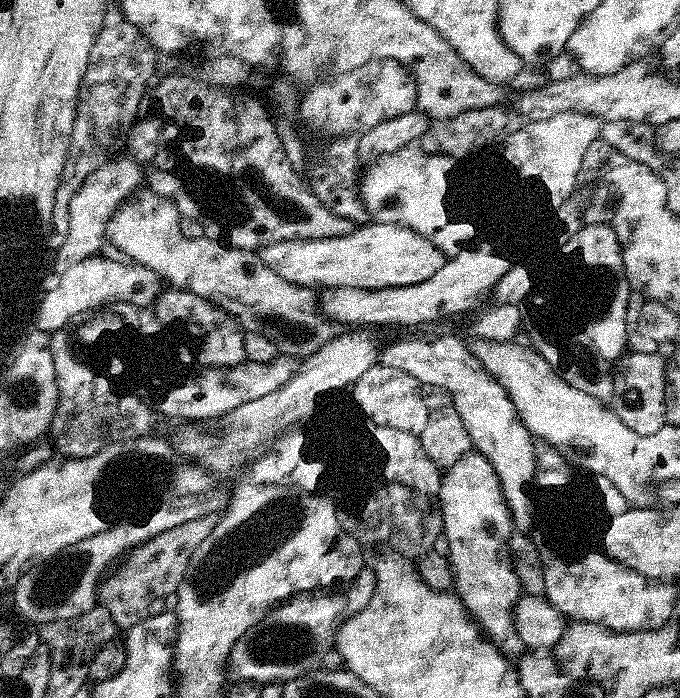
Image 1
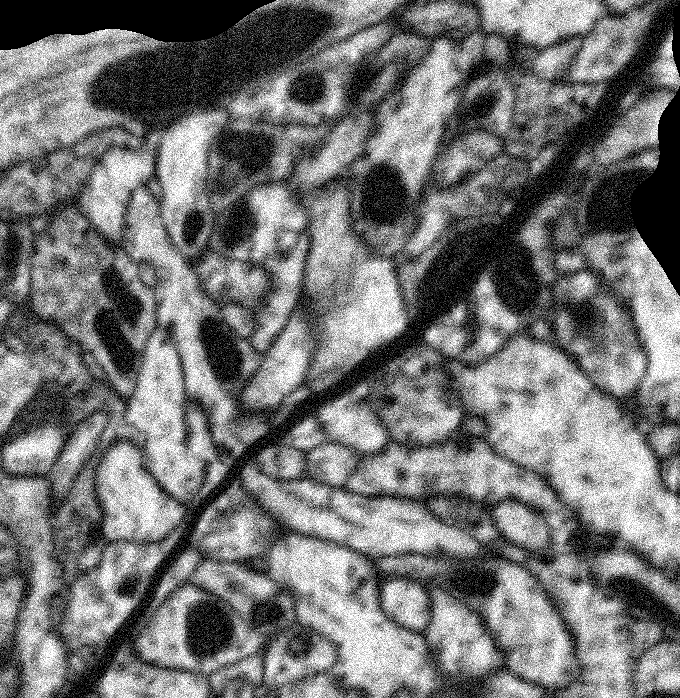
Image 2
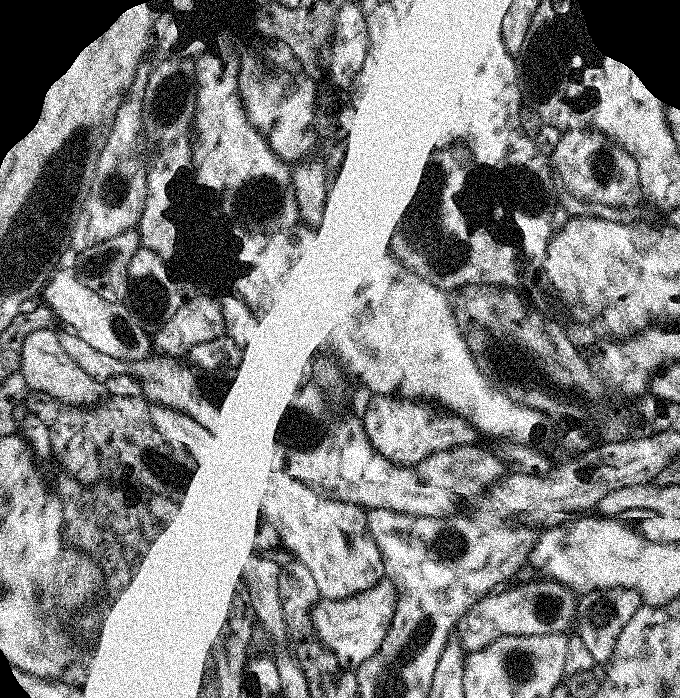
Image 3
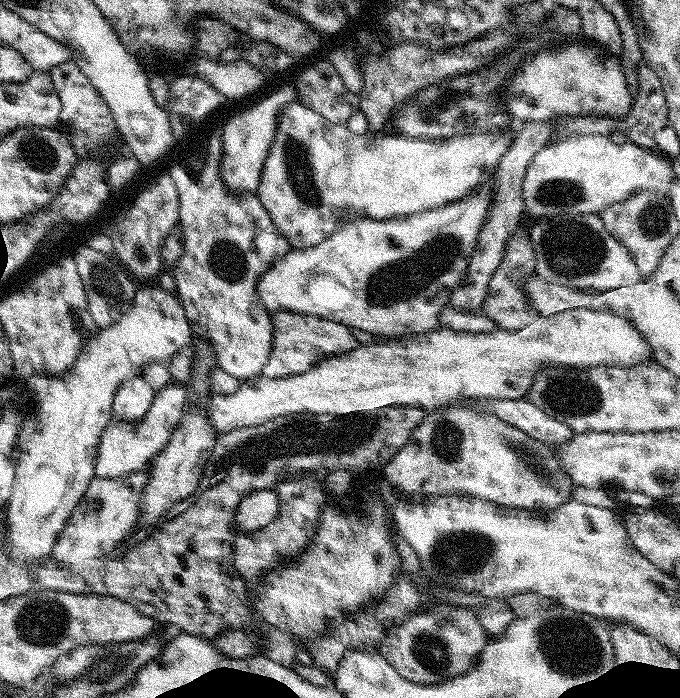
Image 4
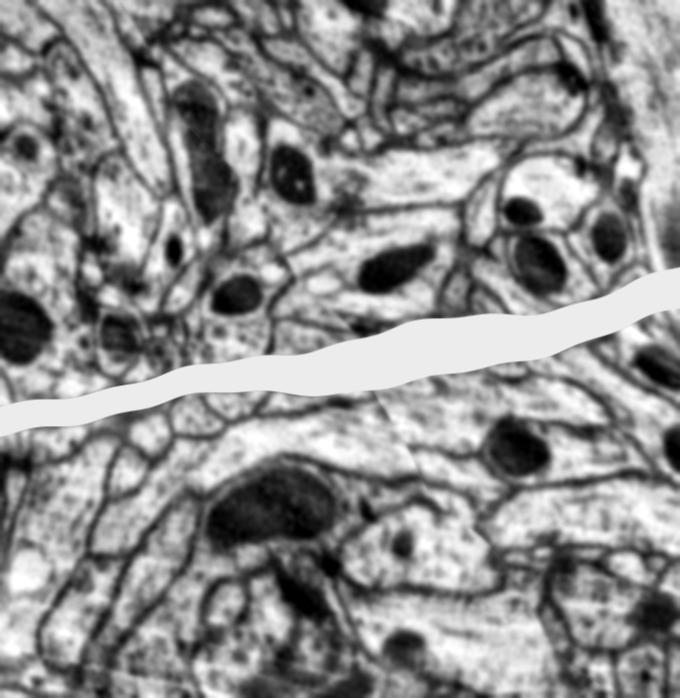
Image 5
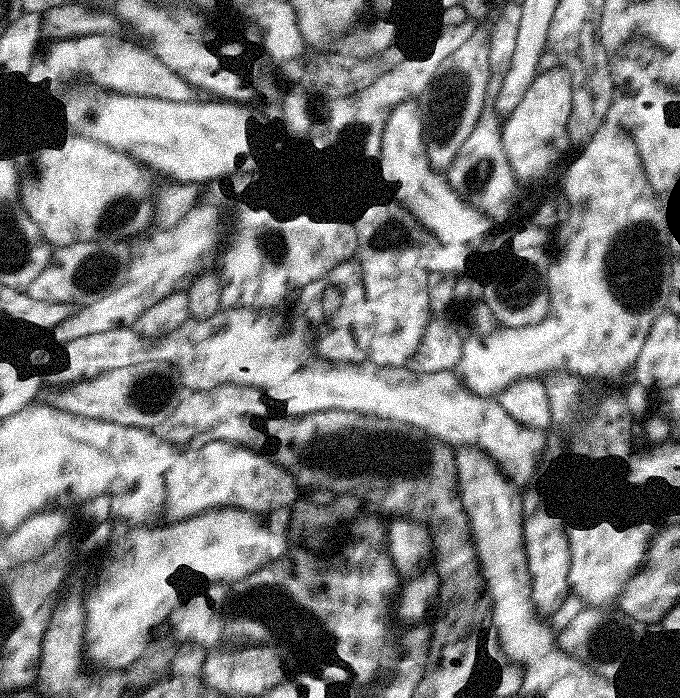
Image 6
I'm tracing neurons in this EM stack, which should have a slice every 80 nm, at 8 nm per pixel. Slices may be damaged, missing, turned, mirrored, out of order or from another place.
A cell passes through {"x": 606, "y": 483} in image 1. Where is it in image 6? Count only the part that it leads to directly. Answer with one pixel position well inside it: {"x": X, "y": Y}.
{"x": 528, "y": 402}

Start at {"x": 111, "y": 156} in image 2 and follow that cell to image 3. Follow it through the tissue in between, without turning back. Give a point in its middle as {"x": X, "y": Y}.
{"x": 51, "y": 371}

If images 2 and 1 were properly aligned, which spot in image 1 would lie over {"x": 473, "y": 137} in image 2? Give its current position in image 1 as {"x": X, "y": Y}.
{"x": 94, "y": 572}

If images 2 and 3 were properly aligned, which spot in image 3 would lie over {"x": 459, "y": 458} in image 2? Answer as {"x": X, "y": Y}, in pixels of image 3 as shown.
{"x": 607, "y": 383}

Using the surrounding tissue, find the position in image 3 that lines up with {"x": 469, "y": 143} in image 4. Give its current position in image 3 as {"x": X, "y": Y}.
{"x": 152, "y": 424}

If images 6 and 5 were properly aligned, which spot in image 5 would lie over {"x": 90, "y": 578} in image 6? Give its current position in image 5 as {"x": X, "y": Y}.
{"x": 528, "y": 582}

